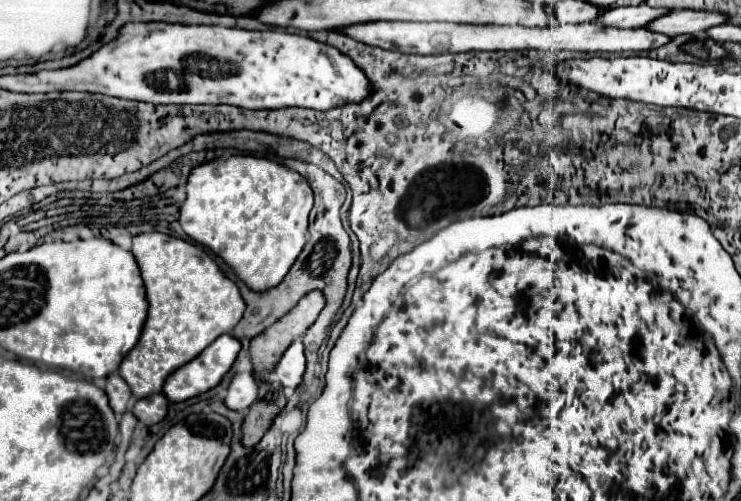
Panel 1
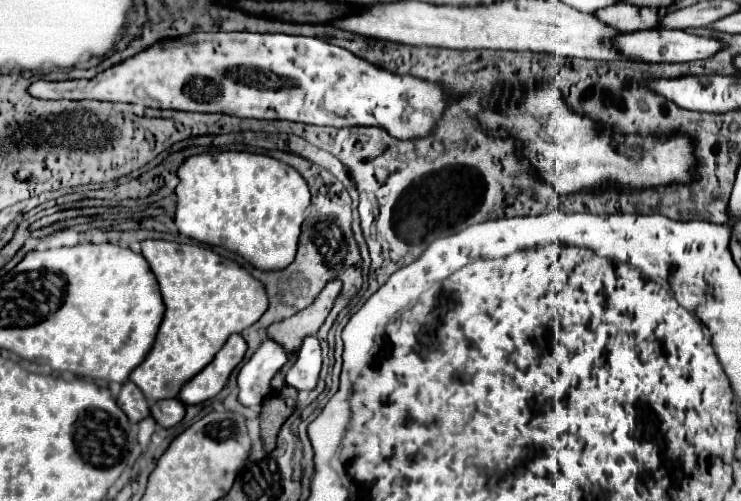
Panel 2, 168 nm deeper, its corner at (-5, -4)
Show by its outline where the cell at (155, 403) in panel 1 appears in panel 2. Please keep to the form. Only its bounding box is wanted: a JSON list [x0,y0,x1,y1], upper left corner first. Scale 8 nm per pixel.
[150,399,186,427]

